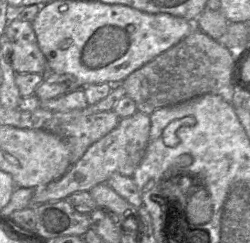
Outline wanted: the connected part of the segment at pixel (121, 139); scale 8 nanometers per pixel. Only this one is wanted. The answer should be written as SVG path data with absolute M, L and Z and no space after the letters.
M136 111L130 117L120 118L117 126L93 143L62 177L40 188L33 188L34 193L31 199L31 206L65 200L76 192L89 192L94 186L106 183L116 173L132 177L145 155L150 137L150 129L150 115L140 111Z

